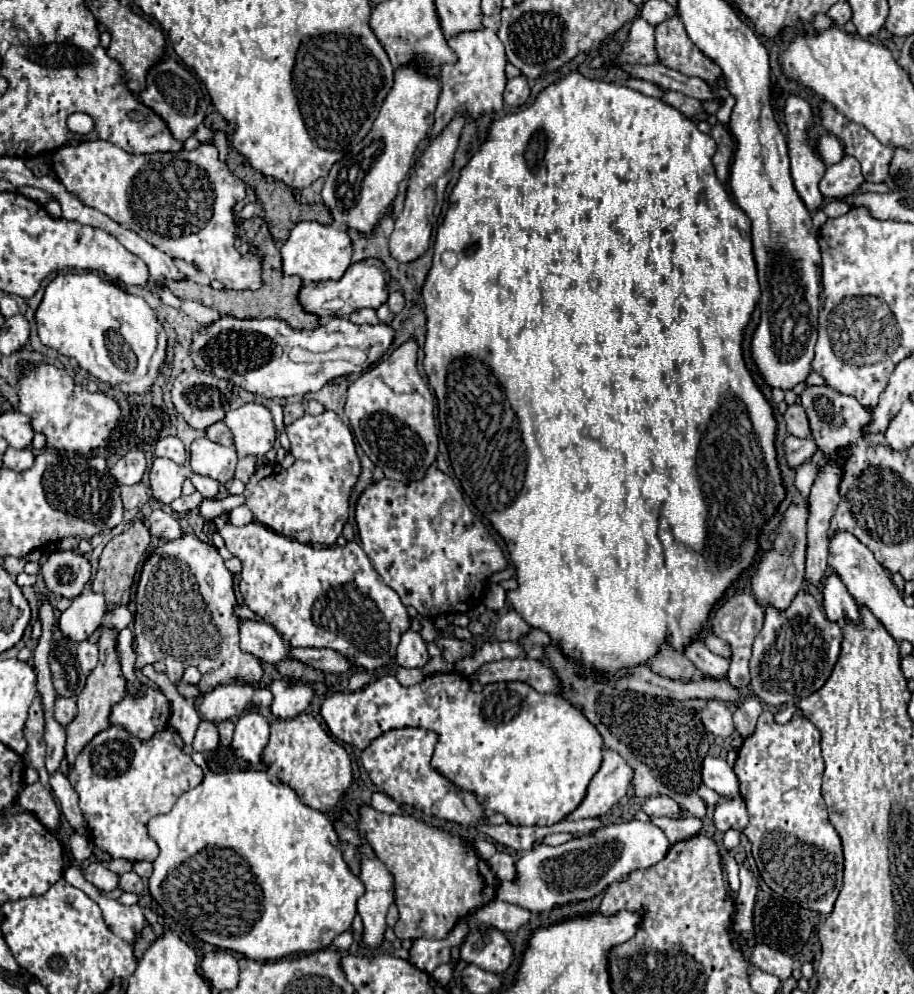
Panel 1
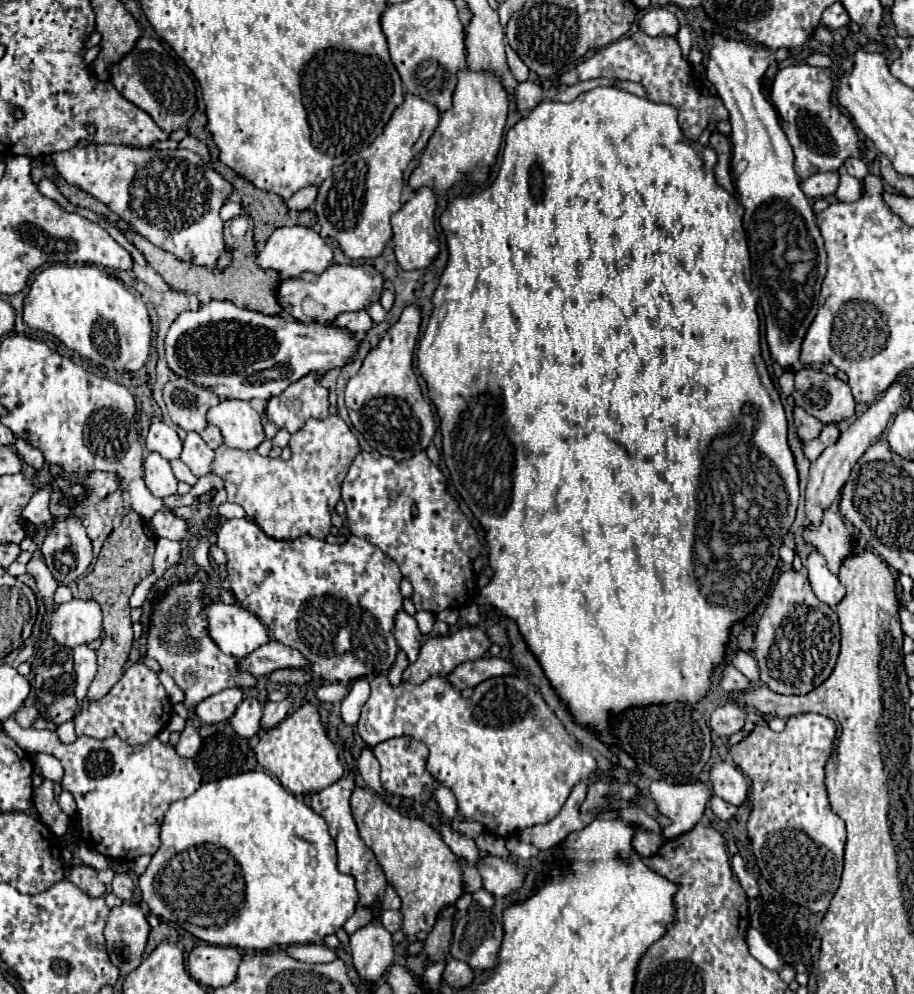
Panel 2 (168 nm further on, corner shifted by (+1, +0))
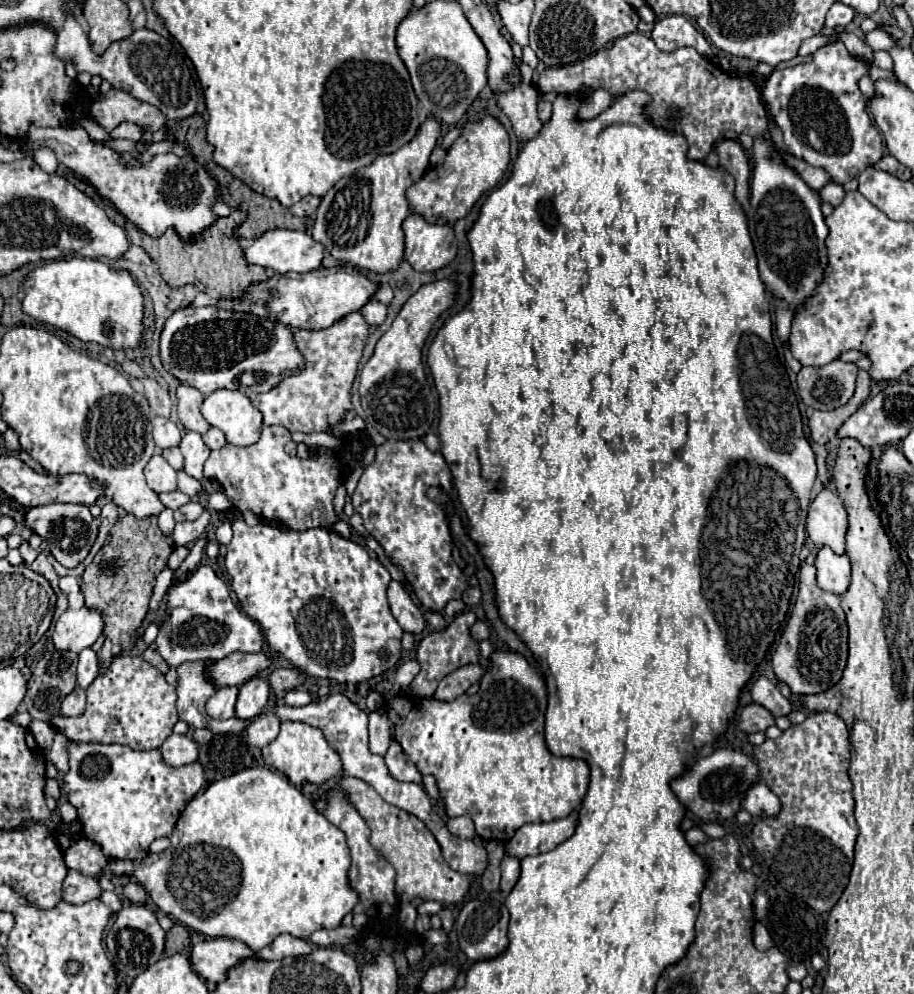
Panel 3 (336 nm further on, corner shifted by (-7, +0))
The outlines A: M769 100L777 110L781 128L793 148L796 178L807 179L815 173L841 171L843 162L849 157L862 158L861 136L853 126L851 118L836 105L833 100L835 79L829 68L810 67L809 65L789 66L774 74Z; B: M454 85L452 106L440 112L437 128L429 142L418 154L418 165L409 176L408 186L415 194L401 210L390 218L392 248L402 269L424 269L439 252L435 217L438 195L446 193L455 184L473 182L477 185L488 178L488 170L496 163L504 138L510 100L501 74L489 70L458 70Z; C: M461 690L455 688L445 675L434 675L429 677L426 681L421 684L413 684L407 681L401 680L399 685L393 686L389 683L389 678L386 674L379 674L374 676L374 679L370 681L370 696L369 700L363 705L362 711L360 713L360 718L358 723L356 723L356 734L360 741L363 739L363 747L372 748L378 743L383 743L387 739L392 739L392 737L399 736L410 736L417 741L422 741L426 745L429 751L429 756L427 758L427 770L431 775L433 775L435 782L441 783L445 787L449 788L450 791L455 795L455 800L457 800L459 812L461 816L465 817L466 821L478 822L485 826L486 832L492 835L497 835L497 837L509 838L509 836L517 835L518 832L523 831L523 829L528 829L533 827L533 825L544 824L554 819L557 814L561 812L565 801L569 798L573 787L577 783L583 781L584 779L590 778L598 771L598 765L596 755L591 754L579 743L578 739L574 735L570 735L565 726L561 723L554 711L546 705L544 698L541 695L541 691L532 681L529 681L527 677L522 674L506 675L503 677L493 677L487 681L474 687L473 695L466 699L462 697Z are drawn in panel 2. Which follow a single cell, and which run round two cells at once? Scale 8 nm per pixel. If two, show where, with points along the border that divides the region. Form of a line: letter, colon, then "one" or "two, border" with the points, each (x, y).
A: one
B: two, border (414, 190), (426, 185), (437, 195)
C: one

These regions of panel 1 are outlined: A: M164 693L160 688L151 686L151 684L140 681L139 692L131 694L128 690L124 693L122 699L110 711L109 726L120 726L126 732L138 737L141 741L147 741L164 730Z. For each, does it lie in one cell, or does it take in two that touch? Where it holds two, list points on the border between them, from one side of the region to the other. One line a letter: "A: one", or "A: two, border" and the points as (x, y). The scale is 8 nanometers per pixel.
A: one

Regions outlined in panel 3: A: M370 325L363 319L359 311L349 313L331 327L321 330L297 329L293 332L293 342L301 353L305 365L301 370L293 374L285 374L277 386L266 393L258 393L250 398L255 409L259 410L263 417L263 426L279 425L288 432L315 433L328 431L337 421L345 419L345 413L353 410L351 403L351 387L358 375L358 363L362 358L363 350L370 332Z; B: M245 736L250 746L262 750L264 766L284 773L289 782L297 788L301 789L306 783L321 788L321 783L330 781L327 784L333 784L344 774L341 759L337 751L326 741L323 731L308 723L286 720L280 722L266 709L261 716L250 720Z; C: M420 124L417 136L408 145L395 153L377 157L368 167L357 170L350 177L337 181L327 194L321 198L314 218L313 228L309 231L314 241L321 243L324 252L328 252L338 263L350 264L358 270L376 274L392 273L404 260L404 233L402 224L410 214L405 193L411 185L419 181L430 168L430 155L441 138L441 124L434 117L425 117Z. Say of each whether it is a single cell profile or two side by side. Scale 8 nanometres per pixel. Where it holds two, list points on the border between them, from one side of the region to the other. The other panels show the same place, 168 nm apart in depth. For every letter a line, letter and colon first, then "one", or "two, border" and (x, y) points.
A: one
B: two, border (281, 722), (276, 737), (261, 749)
C: one

